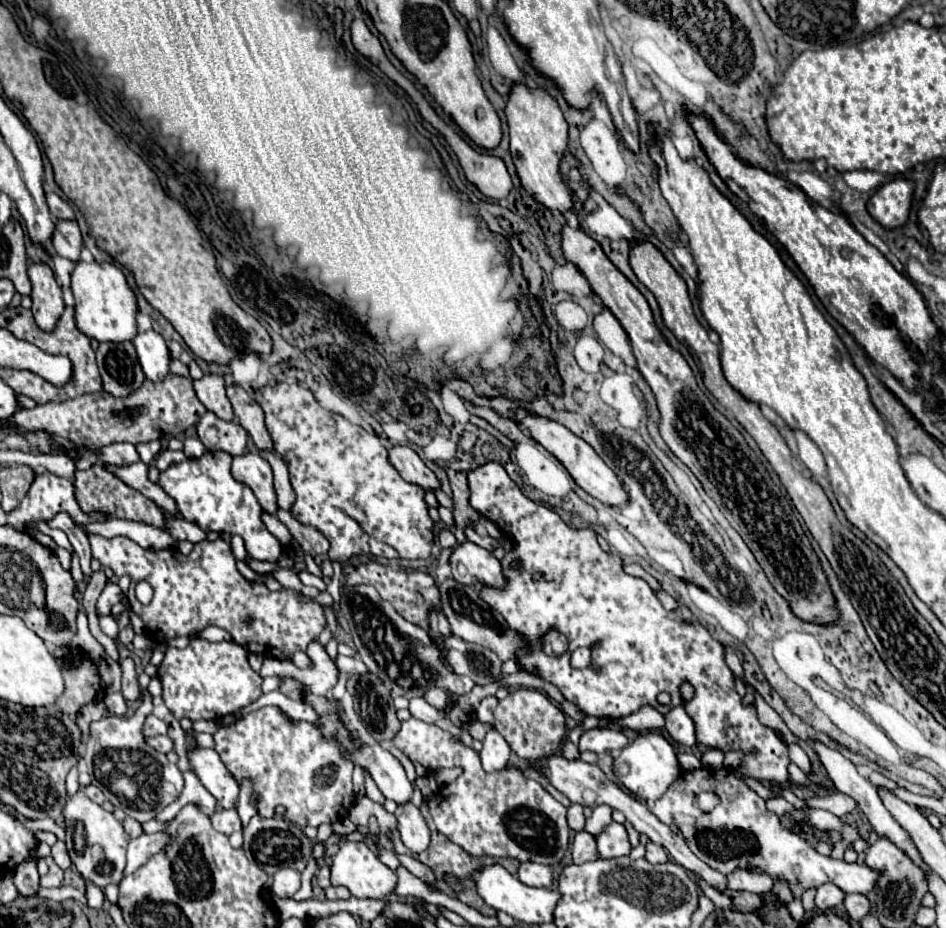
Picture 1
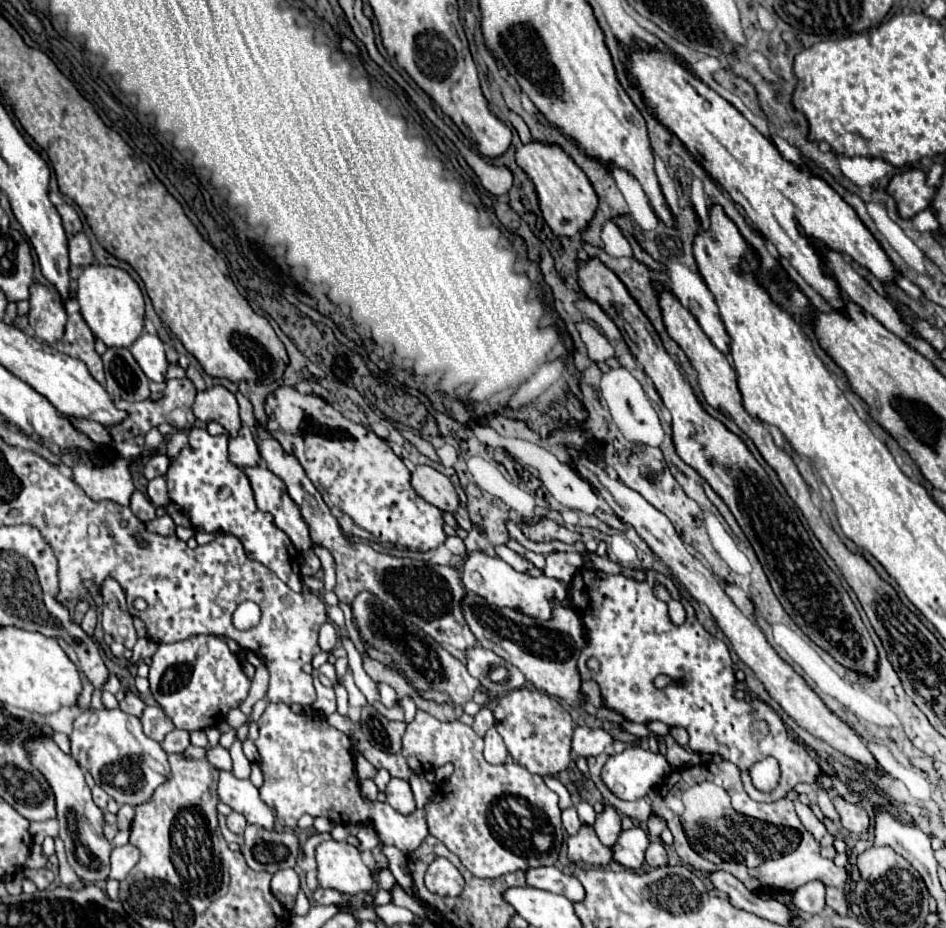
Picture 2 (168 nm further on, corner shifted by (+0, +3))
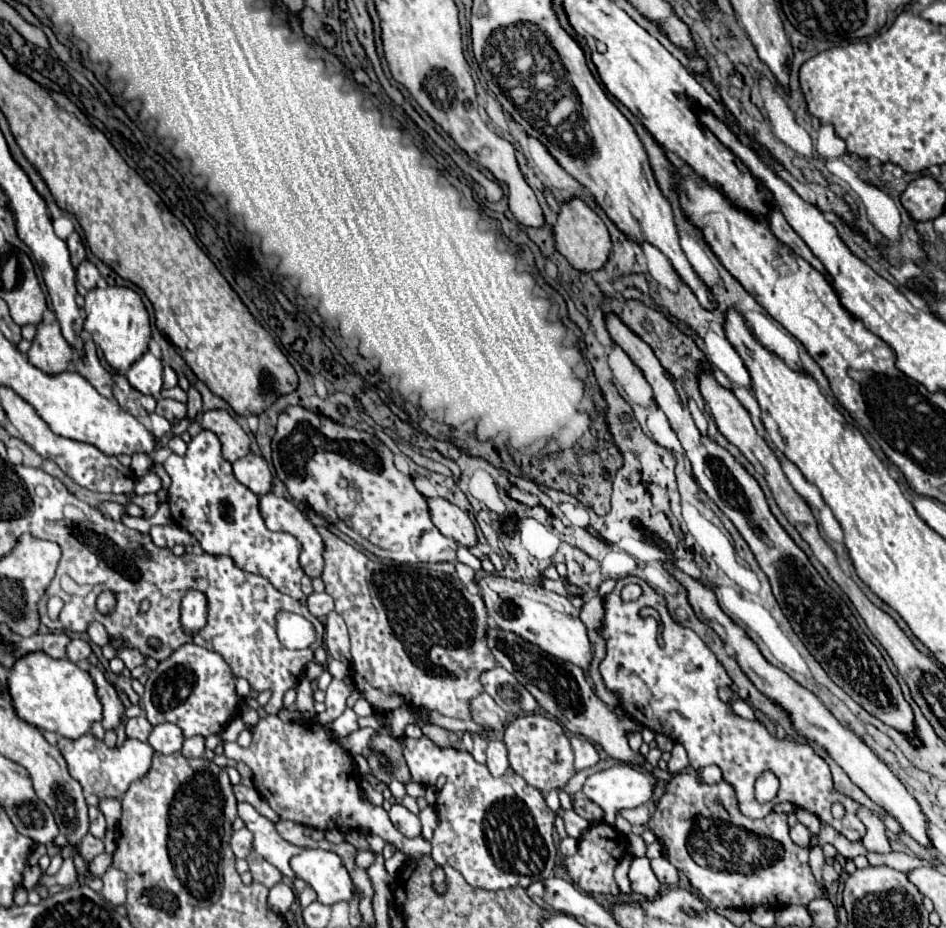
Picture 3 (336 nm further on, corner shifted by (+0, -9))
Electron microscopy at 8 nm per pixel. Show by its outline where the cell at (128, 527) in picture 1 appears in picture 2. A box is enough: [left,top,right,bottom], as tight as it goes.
[144,515,176,537]

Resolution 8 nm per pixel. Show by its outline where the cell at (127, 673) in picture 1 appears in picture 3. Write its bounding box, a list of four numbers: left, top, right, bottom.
[126,715,152,741]

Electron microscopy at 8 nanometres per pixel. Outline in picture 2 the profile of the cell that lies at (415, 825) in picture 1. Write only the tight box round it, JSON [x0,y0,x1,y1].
[256,701,428,855]

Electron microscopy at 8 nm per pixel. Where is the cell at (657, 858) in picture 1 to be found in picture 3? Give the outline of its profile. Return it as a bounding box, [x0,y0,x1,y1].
[652,857,678,885]

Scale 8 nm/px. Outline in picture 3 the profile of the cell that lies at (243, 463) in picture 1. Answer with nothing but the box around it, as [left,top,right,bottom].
[260,493,324,577]

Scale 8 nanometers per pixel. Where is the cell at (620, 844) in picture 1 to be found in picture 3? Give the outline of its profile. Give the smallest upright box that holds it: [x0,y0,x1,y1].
[630,857,662,899]

